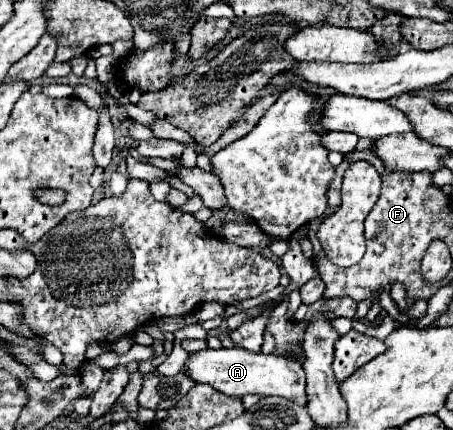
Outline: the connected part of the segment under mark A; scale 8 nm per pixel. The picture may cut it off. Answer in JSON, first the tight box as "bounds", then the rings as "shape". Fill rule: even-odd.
{"bounds":[184,348,306,406],"shape":[[[220,348],[220,350],[202,350],[188,356],[184,364],[186,374],[196,384],[210,384],[226,396],[242,398],[246,394],[262,396],[280,396],[300,406],[306,406],[306,378],[300,360],[290,360],[278,354],[254,354],[242,348]]]}

